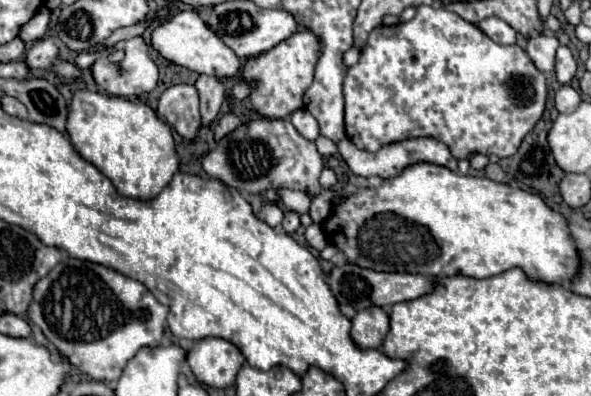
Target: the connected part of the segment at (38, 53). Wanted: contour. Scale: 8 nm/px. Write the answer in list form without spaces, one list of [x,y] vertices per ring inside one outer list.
[[[44,36],[32,44],[26,52],[26,64],[32,70],[46,70],[58,60],[58,42],[54,36]]]

